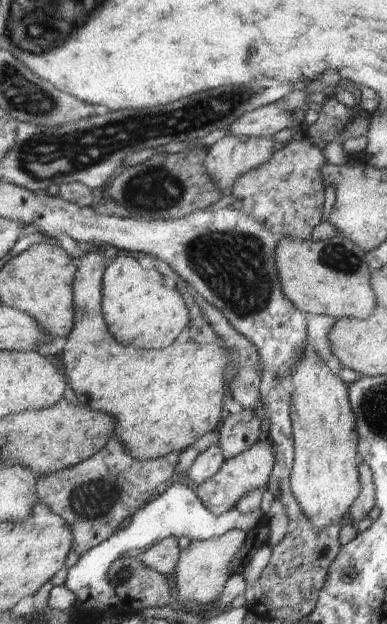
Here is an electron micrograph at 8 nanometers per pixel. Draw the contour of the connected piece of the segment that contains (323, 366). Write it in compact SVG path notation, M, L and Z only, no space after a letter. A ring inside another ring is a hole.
M304 342L299 360L291 367L288 379L294 386L289 407L291 432L294 442L293 468L290 476L290 489L302 513L316 529L324 529L333 523L344 524L349 521L348 513L354 500L361 492L358 466L357 425L349 400L349 386L340 378L339 366L335 361L324 362L320 354Z

